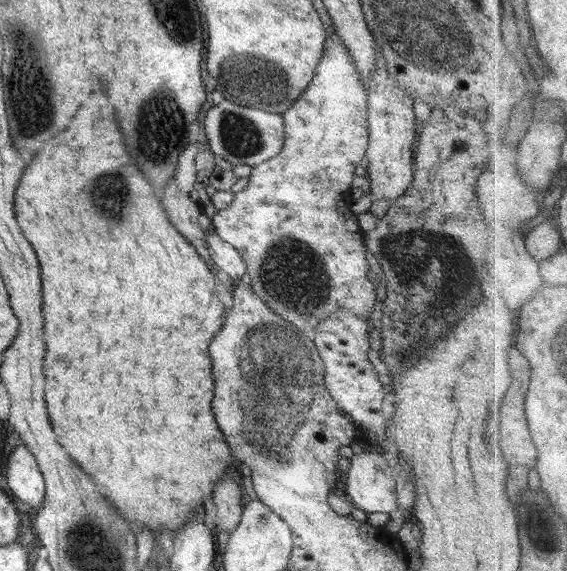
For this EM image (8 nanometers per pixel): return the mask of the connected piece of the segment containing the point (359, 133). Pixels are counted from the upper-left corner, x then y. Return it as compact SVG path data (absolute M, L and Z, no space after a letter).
M333 30L333 33L326 37L325 53L323 53L323 57L321 57L321 61L319 61L317 69L315 69L315 75L313 75L310 85L282 113L285 132L284 144L280 153L269 159L268 162L252 167L251 173L248 176L249 186L244 191L235 193L231 205L227 206L224 210L217 211L217 214L211 218L215 232L221 239L228 242L228 245L233 246L240 253L242 260L246 262L245 279L249 281L251 288L255 291L255 295L267 303L271 311L277 313L284 321L305 334L311 334L321 320L328 318L331 313L335 313L339 309L347 310L360 318L367 319L371 316L371 310L373 310L375 300L377 300L376 286L367 279L367 272L370 269L365 252L368 249L366 248L365 241L363 241L363 233L358 226L356 215L351 211L351 206L355 200L351 192L352 181L356 176L355 168L359 166L361 160L366 155L367 147L369 147L368 102L365 83L365 81L360 80L360 76L355 70L355 61L351 57L349 49L345 47L343 41L339 40L339 35Z

